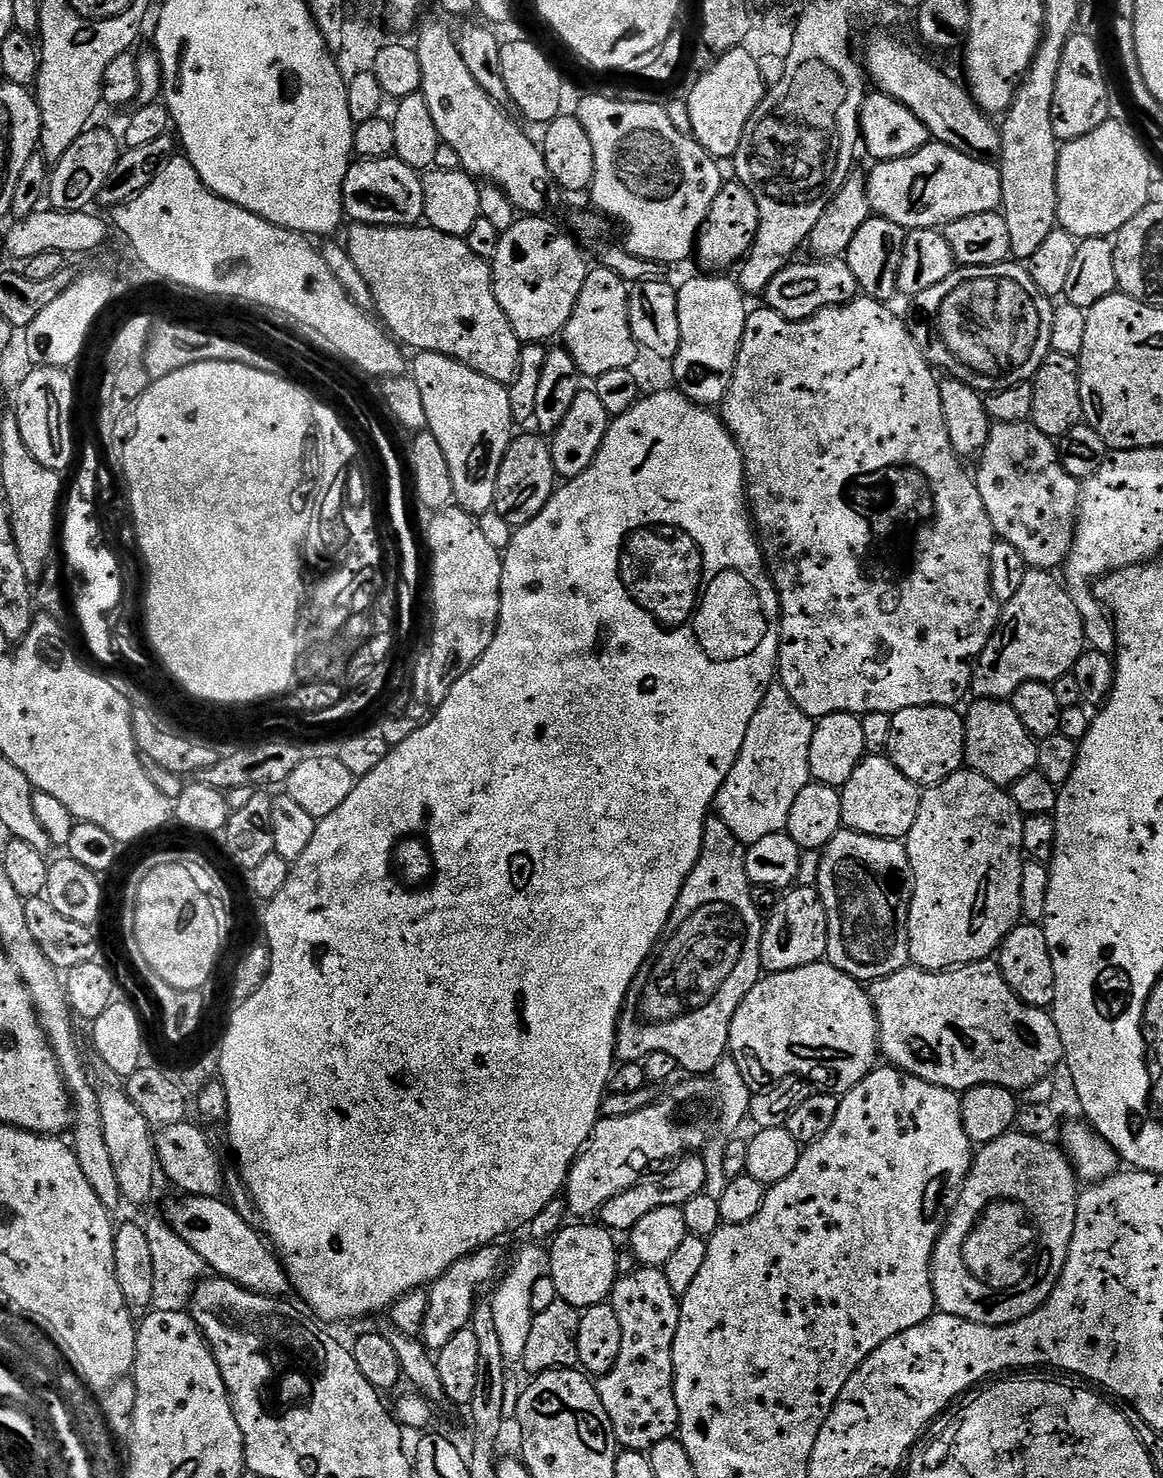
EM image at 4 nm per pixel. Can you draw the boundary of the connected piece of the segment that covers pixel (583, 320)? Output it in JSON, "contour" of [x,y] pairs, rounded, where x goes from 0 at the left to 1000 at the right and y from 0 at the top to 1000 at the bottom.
{"contour":[[[512,180],[506,183],[494,212],[490,212],[483,225],[483,234],[497,248],[500,255],[512,256],[525,250],[543,249],[547,240],[551,240],[552,236],[542,223],[541,200],[542,192],[526,183]]]}

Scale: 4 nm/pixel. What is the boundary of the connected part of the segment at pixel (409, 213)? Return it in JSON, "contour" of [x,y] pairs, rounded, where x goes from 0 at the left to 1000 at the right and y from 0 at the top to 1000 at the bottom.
{"contour":[[[340,105],[324,108],[307,108],[299,113],[296,124],[296,145],[300,150],[308,152],[322,152],[328,154],[353,154],[365,149],[365,122],[357,114],[341,108]]]}

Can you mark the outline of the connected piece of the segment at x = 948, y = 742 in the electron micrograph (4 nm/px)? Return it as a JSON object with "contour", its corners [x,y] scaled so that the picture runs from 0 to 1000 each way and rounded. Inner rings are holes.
{"contour":[[[786,478],[766,482],[765,502],[763,512],[782,526],[792,532],[809,530],[830,519],[829,486],[821,478]]]}

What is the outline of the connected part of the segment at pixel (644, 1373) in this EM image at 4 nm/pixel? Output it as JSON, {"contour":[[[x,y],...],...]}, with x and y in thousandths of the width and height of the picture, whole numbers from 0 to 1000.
{"contour":[[[591,836],[586,838],[583,846],[573,853],[570,859],[556,857],[548,857],[546,860],[534,863],[526,871],[525,882],[528,889],[531,889],[531,897],[535,897],[535,913],[531,916],[531,922],[525,928],[512,934],[514,943],[518,946],[518,951],[521,951],[521,957],[526,963],[530,971],[530,976],[534,980],[542,982],[560,982],[566,976],[579,974],[585,965],[583,949],[580,943],[580,903],[583,903],[583,892],[585,883],[583,878],[587,878],[590,873],[593,873],[593,867],[604,860],[607,855],[608,838],[604,836]]]}

